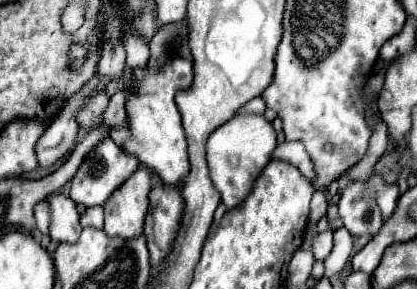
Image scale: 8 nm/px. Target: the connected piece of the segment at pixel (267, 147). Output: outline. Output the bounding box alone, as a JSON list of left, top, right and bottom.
[206,115,276,209]

